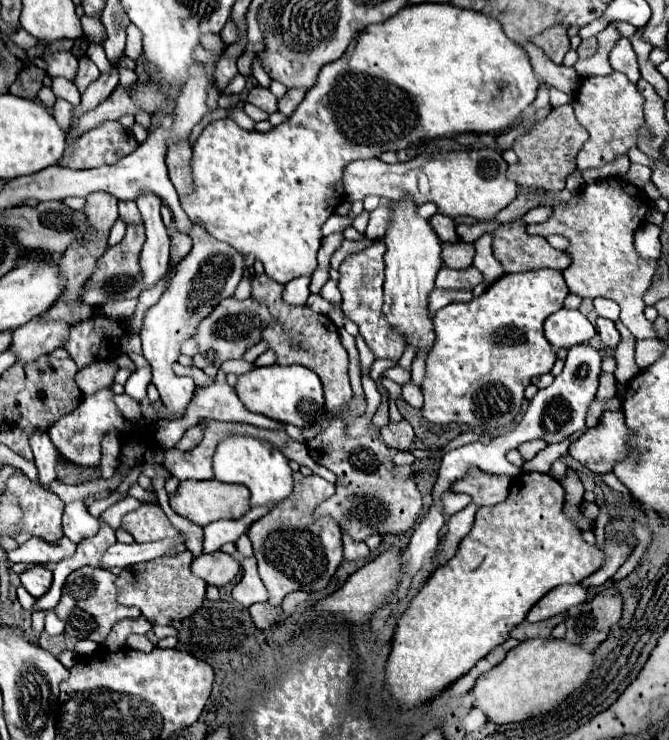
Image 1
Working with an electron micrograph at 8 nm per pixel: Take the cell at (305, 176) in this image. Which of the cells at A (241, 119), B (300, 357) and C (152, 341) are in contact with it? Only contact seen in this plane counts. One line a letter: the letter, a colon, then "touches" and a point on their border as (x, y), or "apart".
A: touches (240, 126)
B: touches (274, 280)
C: touches (218, 238)

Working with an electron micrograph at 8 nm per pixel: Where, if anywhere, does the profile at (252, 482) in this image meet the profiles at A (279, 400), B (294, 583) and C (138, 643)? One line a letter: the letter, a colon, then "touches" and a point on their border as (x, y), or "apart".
A: apart
B: touches (291, 490)
C: apart

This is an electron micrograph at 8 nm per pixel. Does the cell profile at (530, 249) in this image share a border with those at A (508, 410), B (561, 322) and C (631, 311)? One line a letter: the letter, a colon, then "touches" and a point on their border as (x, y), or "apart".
A: touches (534, 269)
B: apart
C: touches (533, 234)

